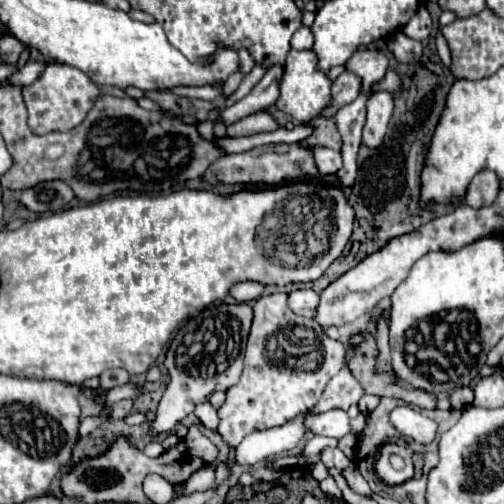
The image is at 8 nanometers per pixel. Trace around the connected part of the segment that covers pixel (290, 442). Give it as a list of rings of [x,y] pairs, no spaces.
[[[301,417],[289,421],[281,427],[253,431],[237,447],[237,461],[241,465],[255,465],[259,461],[269,461],[271,457],[297,447],[303,433],[305,433],[305,427],[303,427]]]

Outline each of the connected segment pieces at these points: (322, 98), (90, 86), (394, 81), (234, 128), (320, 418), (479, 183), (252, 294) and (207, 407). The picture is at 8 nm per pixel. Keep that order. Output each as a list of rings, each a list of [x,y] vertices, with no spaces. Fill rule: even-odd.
[[[291,49],[287,53],[281,85],[279,85],[279,99],[275,101],[275,107],[281,109],[283,113],[289,113],[297,123],[307,123],[315,117],[319,117],[321,109],[329,105],[329,95],[331,91],[331,81],[327,79],[325,73],[317,71],[317,57],[313,51],[295,51]]]
[[[45,63],[43,75],[35,83],[23,87],[23,101],[29,113],[29,127],[37,135],[45,135],[51,131],[71,131],[87,117],[97,97],[101,97],[99,85],[93,83],[83,71],[63,63]]]
[[[387,71],[385,81],[381,81],[381,83],[377,83],[377,85],[373,85],[373,91],[377,91],[377,89],[389,89],[389,91],[395,95],[395,93],[399,91],[399,87],[401,87],[399,73],[397,73],[397,71]]]
[[[269,111],[255,113],[253,117],[245,117],[245,121],[237,121],[231,127],[227,127],[229,137],[245,137],[245,135],[255,135],[255,133],[265,133],[265,131],[275,131],[279,129],[279,123]]]
[[[331,409],[325,413],[309,413],[305,417],[305,427],[315,435],[341,439],[349,433],[349,417],[341,409]]]
[[[481,171],[477,177],[473,177],[473,181],[469,183],[467,195],[465,195],[465,203],[473,209],[481,209],[487,207],[495,201],[499,193],[499,179],[489,173],[489,171]]]
[[[241,281],[241,283],[235,283],[231,287],[231,297],[237,301],[237,303],[247,303],[247,301],[255,301],[263,295],[263,285],[257,283],[257,281]]]
[[[211,403],[197,405],[195,415],[199,417],[199,421],[201,421],[207,429],[213,429],[213,431],[217,429],[217,425],[219,425],[219,417],[217,417],[217,411],[211,407]]]

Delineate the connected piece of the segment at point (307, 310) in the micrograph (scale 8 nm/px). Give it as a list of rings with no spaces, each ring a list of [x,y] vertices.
[[[297,289],[289,293],[289,307],[295,315],[301,317],[313,317],[315,309],[317,309],[317,297],[319,293],[315,293],[313,289]]]

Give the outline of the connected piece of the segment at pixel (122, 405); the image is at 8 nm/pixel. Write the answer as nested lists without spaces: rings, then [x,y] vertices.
[[[123,399],[123,401],[119,401],[119,403],[113,407],[111,417],[113,417],[113,419],[123,419],[123,417],[127,417],[131,411],[133,411],[133,401],[131,401],[131,399]]]

